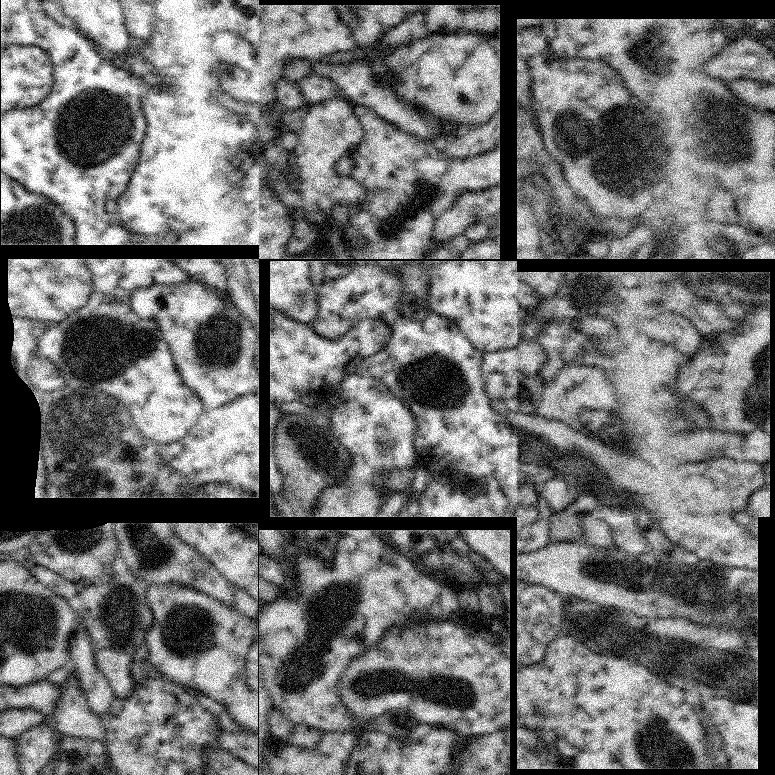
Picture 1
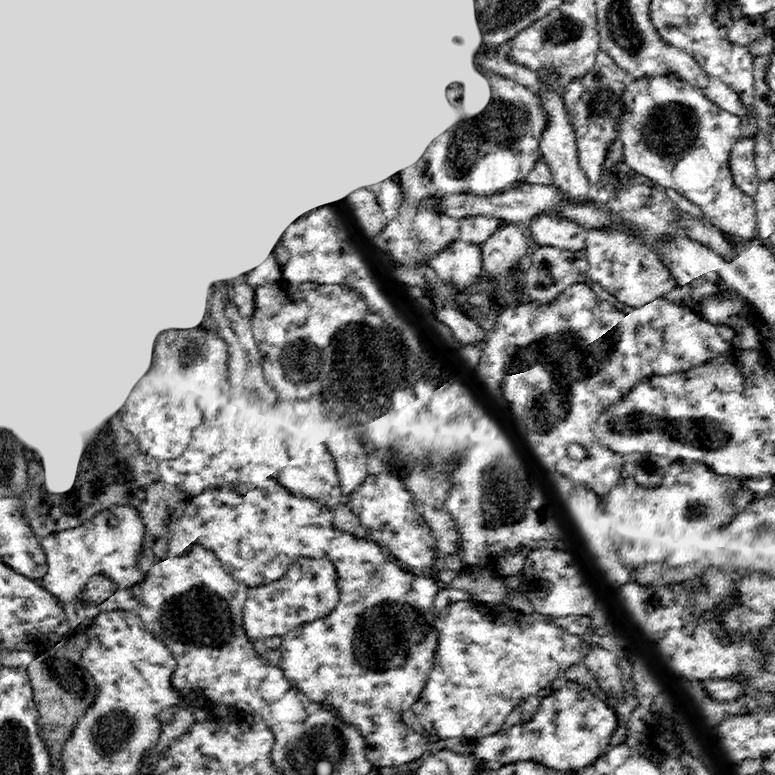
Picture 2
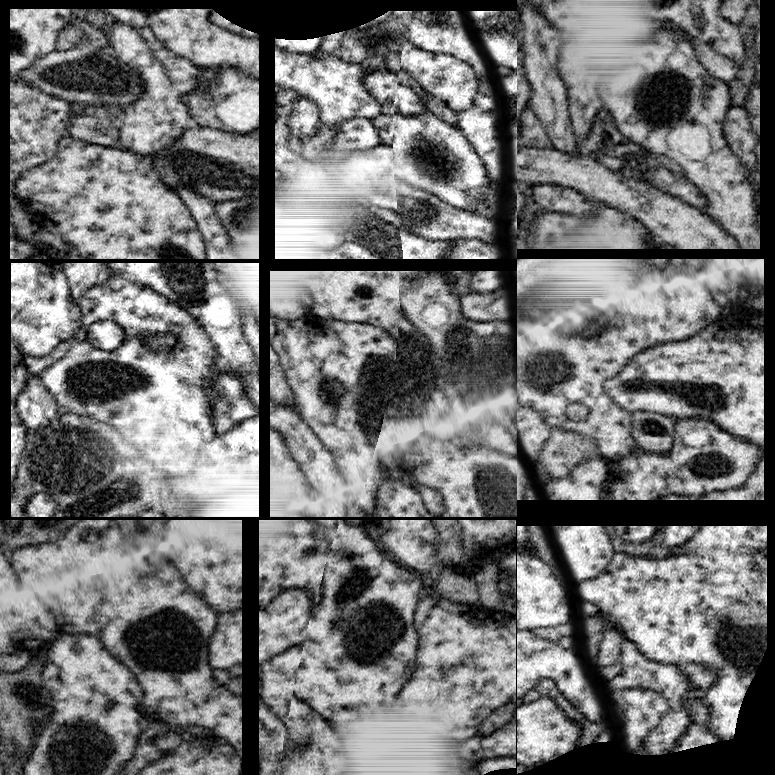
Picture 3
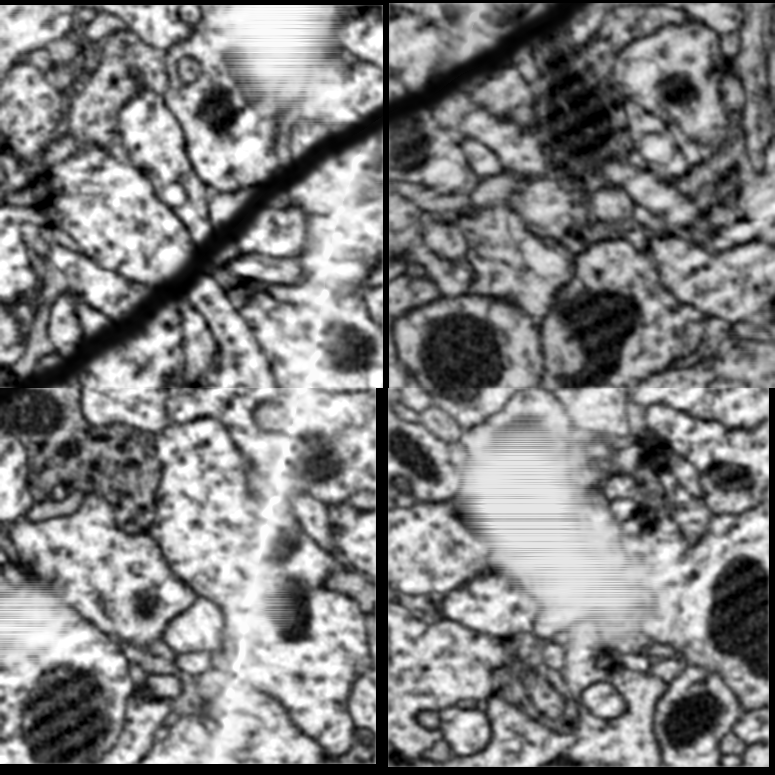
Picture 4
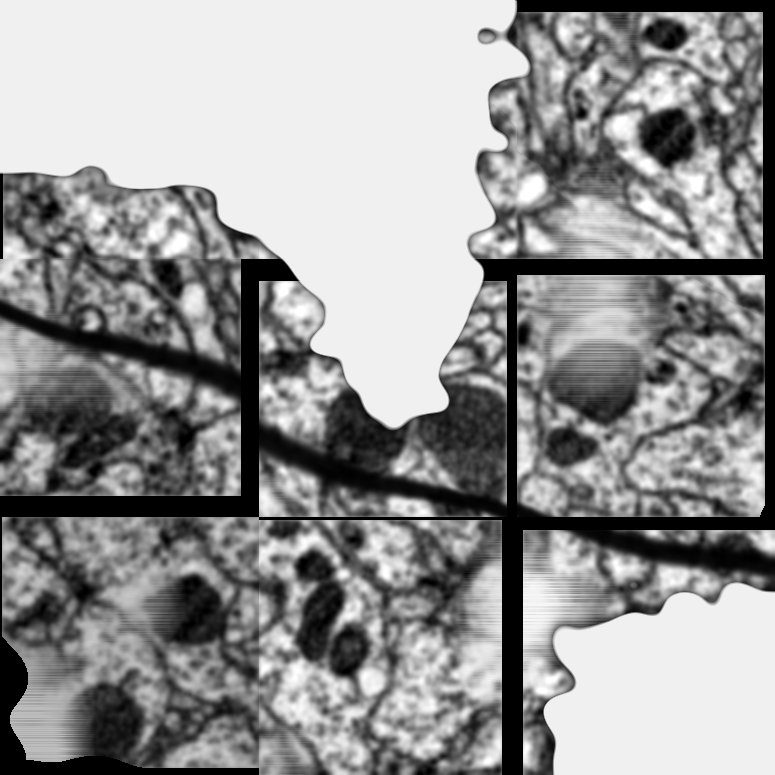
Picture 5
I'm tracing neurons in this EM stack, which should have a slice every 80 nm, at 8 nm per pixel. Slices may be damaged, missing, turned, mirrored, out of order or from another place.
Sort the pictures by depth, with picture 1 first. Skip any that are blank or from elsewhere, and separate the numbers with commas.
1, 2, 3, 5, 4

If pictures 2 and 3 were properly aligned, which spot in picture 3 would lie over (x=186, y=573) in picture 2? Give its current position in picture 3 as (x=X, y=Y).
(x=153, y=597)

